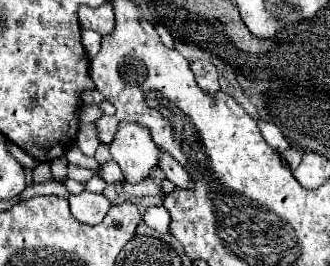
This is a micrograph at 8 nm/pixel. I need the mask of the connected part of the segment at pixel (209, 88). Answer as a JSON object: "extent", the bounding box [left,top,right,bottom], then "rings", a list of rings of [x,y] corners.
{"extent":[191,61,219,93],"rings":[[[195,61],[191,63],[191,71],[195,73],[195,81],[197,85],[205,91],[205,93],[215,93],[219,89],[217,83],[217,69],[207,63],[207,61]]]}

